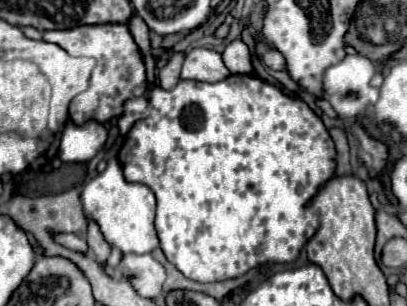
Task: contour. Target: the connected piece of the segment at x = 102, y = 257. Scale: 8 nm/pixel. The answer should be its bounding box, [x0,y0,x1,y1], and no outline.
[86,224,110,266]

